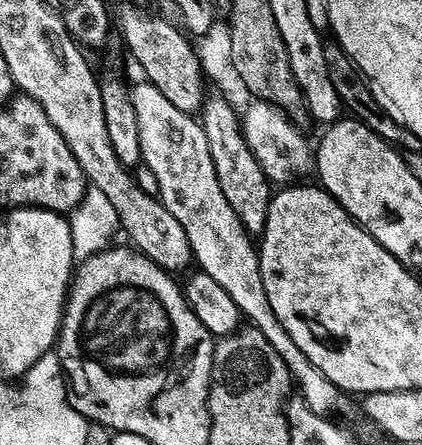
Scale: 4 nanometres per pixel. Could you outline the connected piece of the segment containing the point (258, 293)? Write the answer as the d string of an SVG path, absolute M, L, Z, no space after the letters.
M140 81L132 83L131 93L139 124L141 161L151 168L156 177L156 197L160 198L167 212L171 212L171 216L183 224L183 232L187 232L187 240L191 244L193 262L226 290L227 296L231 296L231 300L235 300L241 309L248 325L263 332L263 340L267 340L267 344L271 344L271 348L283 356L292 385L311 412L336 416L338 419L351 417L354 399L331 384L331 380L327 380L327 376L323 376L323 372L319 372L319 368L315 368L315 364L311 364L307 356L299 352L299 344L287 336L287 328L279 324L279 316L275 316L263 288L258 247L246 233L239 216L235 216L231 204L227 204L223 188L219 188L219 176L215 176L215 164L211 164L207 137L200 121L194 115L175 108L175 104L171 104L171 100L167 100L167 96L155 88L155 84Z

